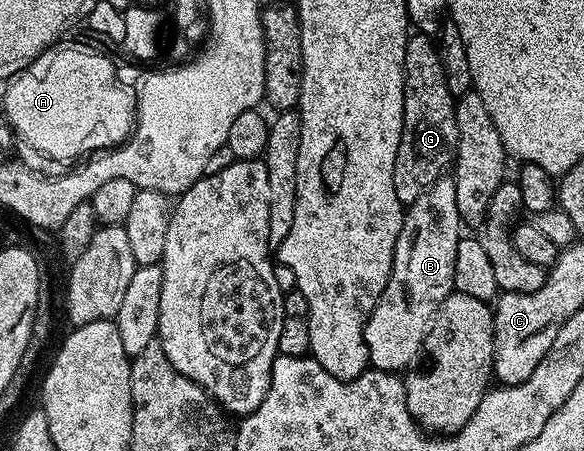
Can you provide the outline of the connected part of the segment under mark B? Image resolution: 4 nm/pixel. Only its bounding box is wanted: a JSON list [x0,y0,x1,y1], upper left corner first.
[365,176,461,372]

